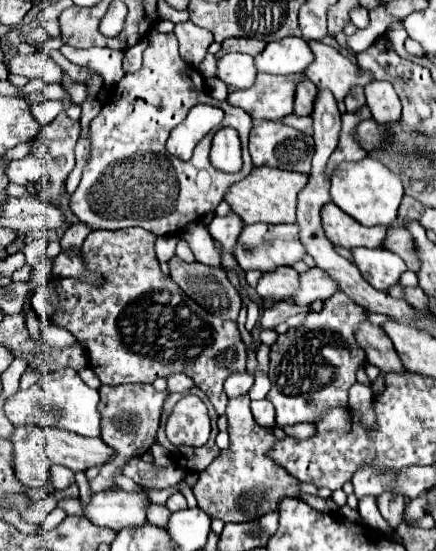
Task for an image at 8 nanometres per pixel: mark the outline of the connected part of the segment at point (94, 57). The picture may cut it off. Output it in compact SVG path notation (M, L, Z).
M63 45L61 47L61 53L73 63L77 65L85 65L93 71L97 71L101 77L103 77L103 83L105 83L105 89L113 89L115 83L119 83L125 75L123 67L121 67L121 59L123 59L123 53L121 51L113 51L113 49L95 49L95 47L89 49L76 49L69 47L69 45Z

